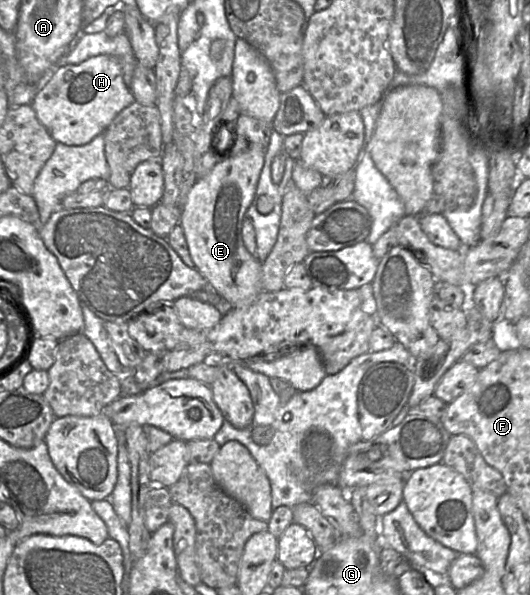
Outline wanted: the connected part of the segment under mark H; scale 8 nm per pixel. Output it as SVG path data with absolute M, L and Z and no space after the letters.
M98 55L80 64L63 65L57 68L51 79L36 92L31 106L38 120L57 143L81 146L104 133L115 116L134 101L132 91L123 80L121 61L112 55Z

